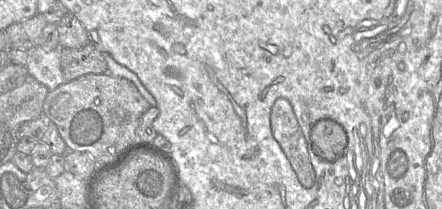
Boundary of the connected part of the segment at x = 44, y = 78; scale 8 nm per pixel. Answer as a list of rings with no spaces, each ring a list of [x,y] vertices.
[[[35,46],[28,50],[28,74],[52,91],[65,83],[60,58],[60,48],[45,50]]]

